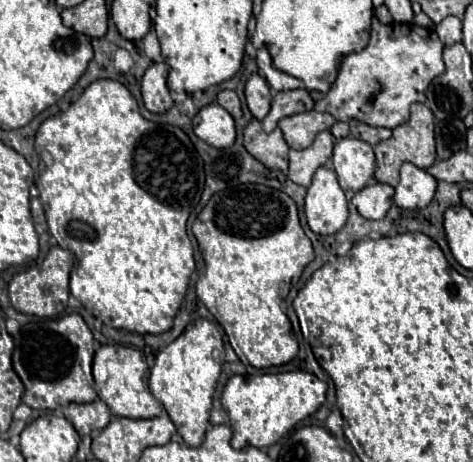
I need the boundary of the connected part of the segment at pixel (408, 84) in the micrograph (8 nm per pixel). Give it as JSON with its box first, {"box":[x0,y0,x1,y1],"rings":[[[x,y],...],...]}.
{"box":[315,17,445,129],"rings":[[[373,17],[371,39],[369,39],[367,47],[359,53],[345,55],[335,83],[331,85],[329,93],[321,101],[315,103],[315,111],[331,113],[339,121],[357,119],[357,121],[367,123],[371,127],[395,129],[409,119],[411,103],[417,103],[417,101],[423,103],[425,101],[425,89],[429,87],[433,77],[437,77],[439,73],[445,71],[441,55],[443,55],[443,43],[439,41],[439,37],[433,29],[425,29],[425,27],[419,27],[413,23],[409,23],[409,25],[397,25],[397,23],[381,25]]]}

